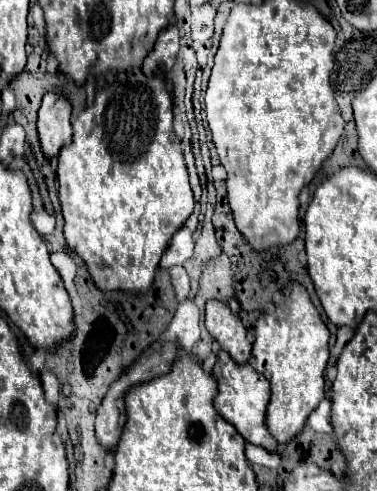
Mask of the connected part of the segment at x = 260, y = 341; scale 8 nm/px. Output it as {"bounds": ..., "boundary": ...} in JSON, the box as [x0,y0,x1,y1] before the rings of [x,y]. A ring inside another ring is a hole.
{"bounds":[252,281,330,443],"boundary":[[[288,281],[282,289],[282,303],[278,303],[268,317],[262,317],[256,321],[254,335],[256,335],[256,341],[252,347],[252,355],[256,359],[256,371],[264,375],[272,385],[272,399],[266,411],[266,425],[278,443],[286,443],[288,439],[300,433],[308,415],[324,399],[324,369],[330,359],[330,351],[328,351],[330,331],[326,323],[322,321],[318,309],[312,305],[304,285],[298,281]]]}

